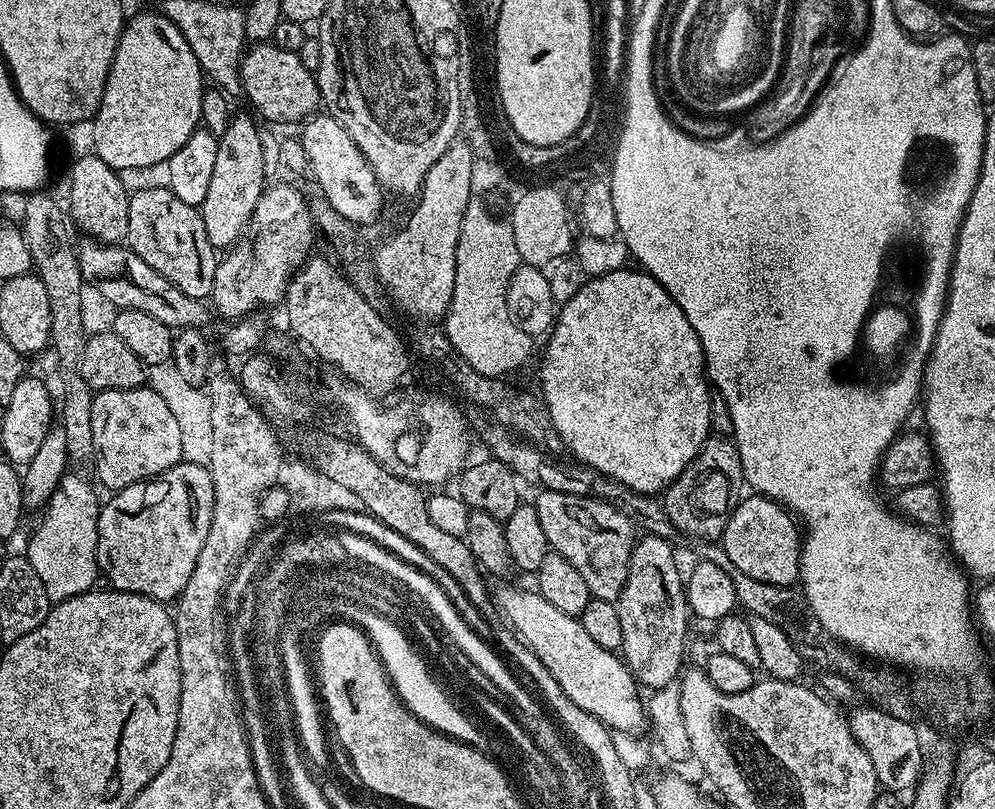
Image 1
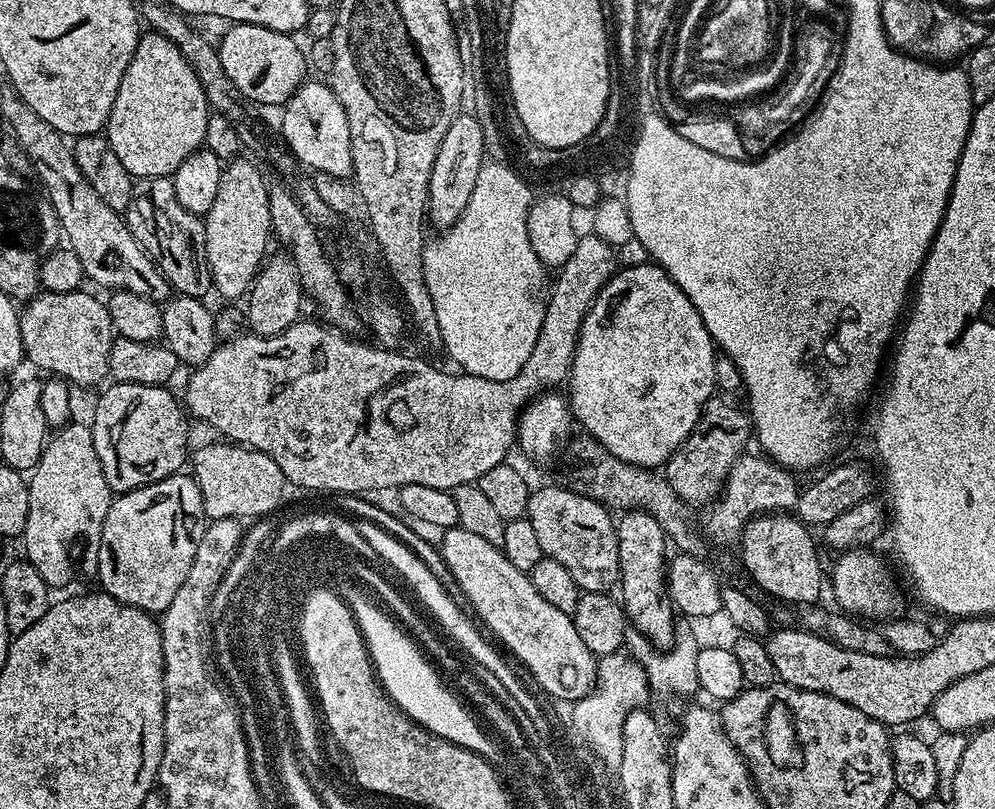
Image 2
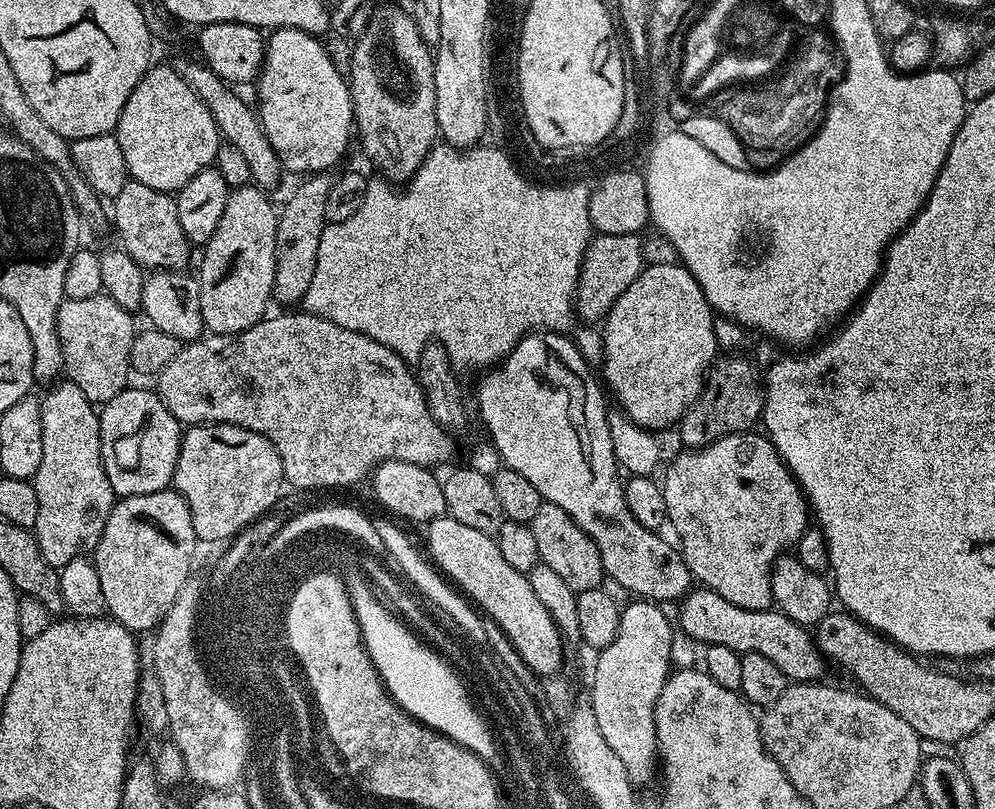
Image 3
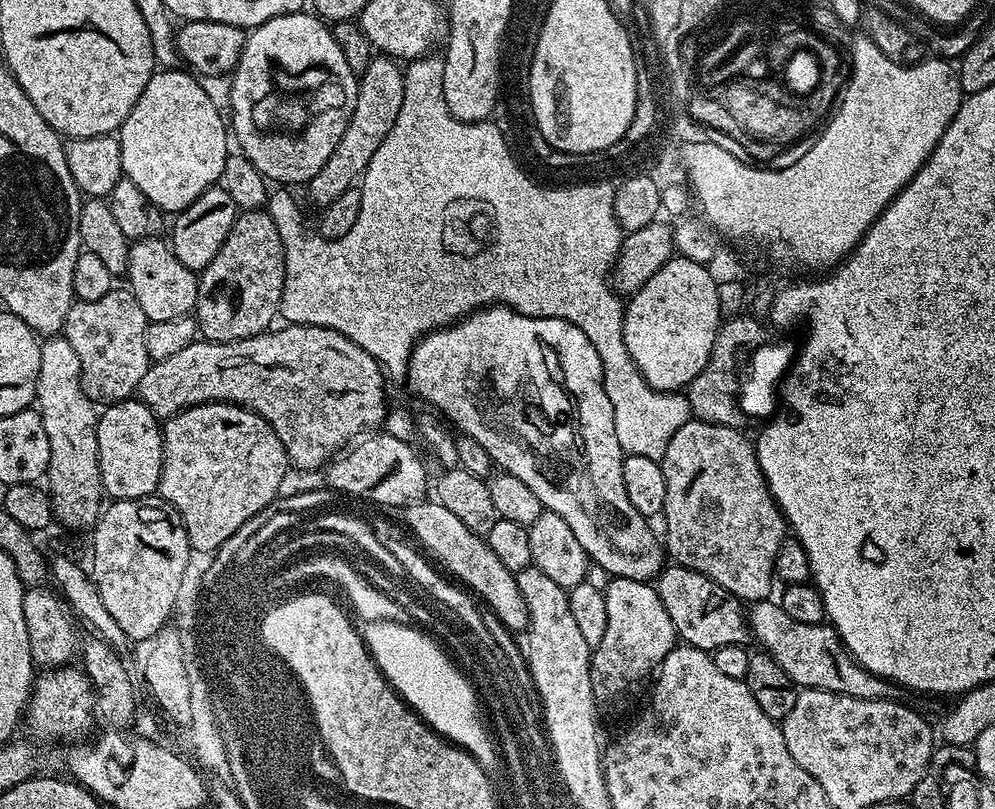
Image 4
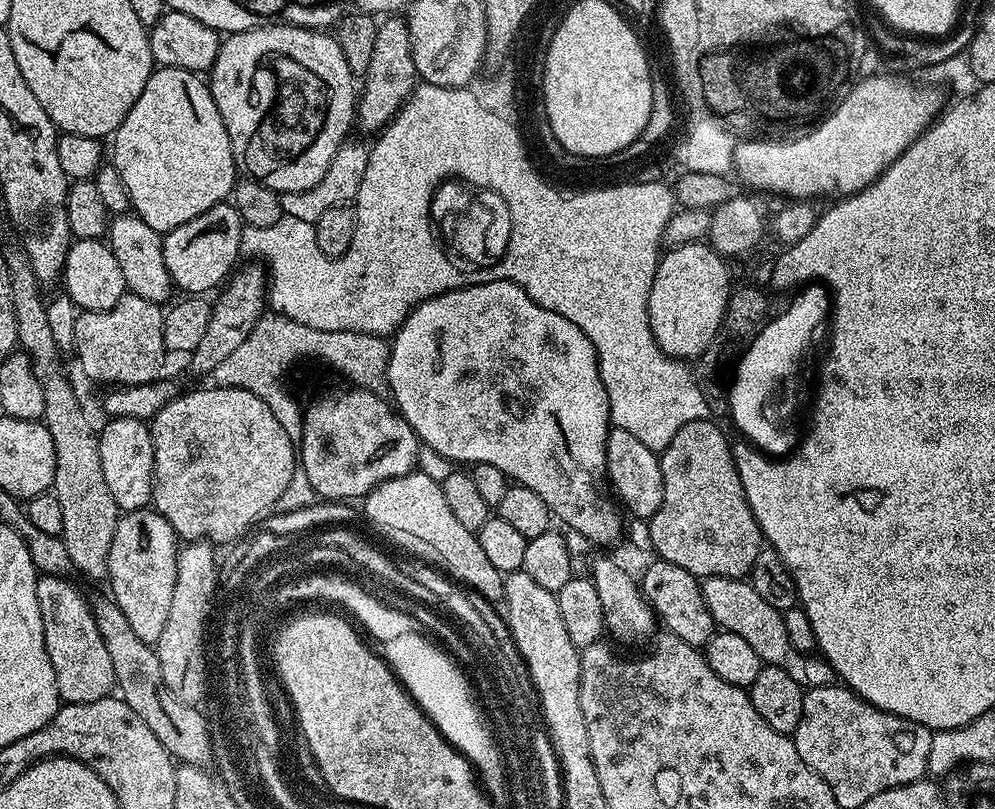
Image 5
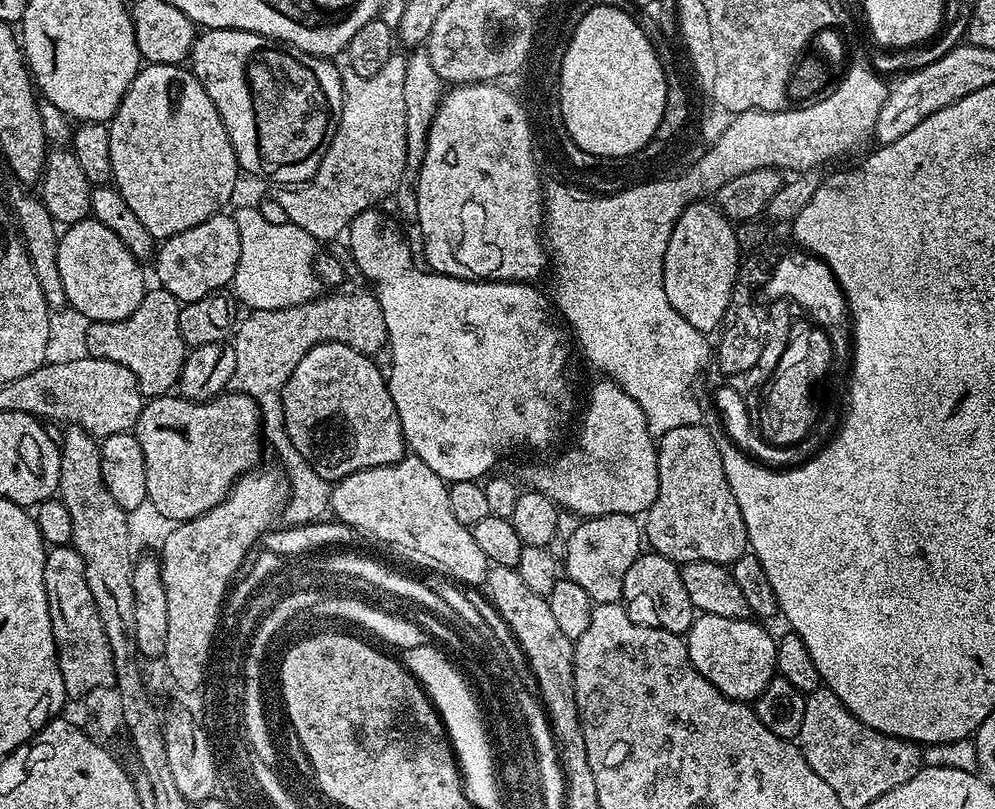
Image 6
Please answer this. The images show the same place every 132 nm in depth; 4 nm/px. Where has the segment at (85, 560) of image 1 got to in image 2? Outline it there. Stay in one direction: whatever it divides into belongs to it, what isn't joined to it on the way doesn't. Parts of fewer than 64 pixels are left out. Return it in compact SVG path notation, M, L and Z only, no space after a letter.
M69 422L65 424L63 428L59 429L59 431L45 443L44 453L40 455L40 460L27 477L27 481L28 493L30 494L30 514L26 514L26 530L22 537L25 552L23 552L23 555L26 557L28 563L34 566L34 570L38 570L38 574L42 574L42 582L46 582L49 589L56 590L56 588L64 588L76 576L76 564L72 561L72 551L75 550L76 543L78 543L79 540L85 540L85 542L92 547L92 550L99 549L102 526L106 522L106 514L110 510L114 499L113 490L106 482L106 474L102 470L102 462L98 462L98 450L94 450L94 438L92 437L91 427L87 424L73 424Z

